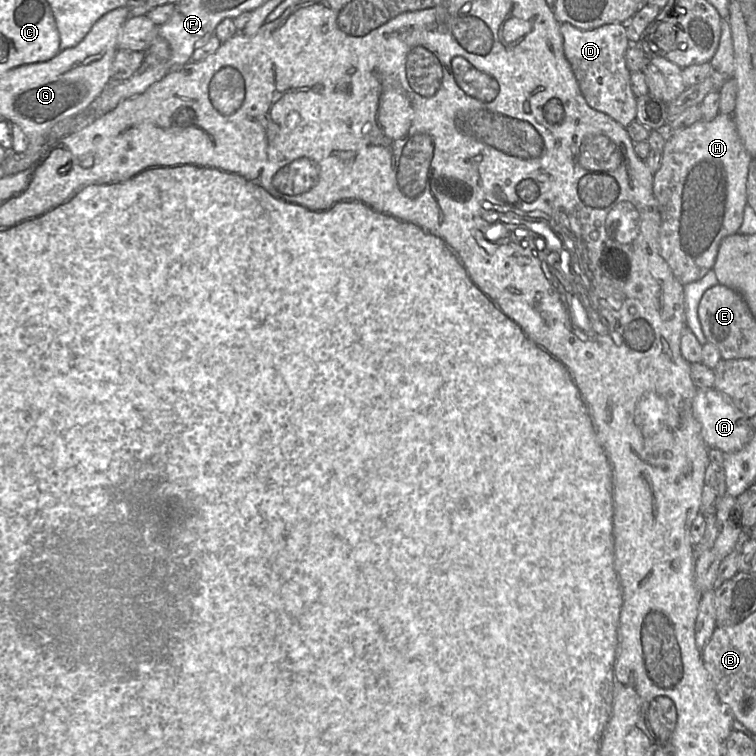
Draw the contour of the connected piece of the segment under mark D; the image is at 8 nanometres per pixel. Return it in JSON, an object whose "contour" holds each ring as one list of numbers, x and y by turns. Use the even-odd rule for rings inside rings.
{"contour":[[561,23,559,30,564,54,588,105,626,128,636,119,637,100,631,90,630,71,625,61,625,53,631,46,626,24,610,23,592,30,581,30,569,23]]}

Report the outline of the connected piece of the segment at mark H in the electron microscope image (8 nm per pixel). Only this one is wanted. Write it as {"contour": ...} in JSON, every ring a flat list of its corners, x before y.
{"contour":[[719,113,710,121,701,119,667,137,660,167,654,174,653,193,661,219,660,255,683,286,700,280,712,270,721,241,738,233,747,204,747,180,752,159,740,139,733,114]]}

